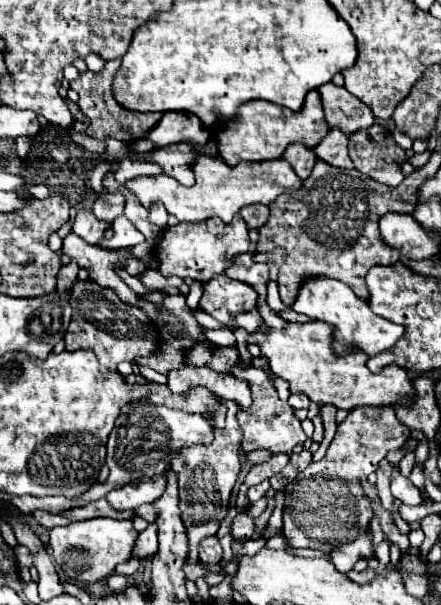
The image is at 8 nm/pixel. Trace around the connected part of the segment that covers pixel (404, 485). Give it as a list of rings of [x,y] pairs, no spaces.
[[[396,476],[394,480],[390,480],[390,486],[392,486],[392,494],[394,494],[394,498],[398,498],[400,502],[404,502],[404,504],[412,504],[412,506],[422,504],[420,490],[412,484],[410,478]]]

